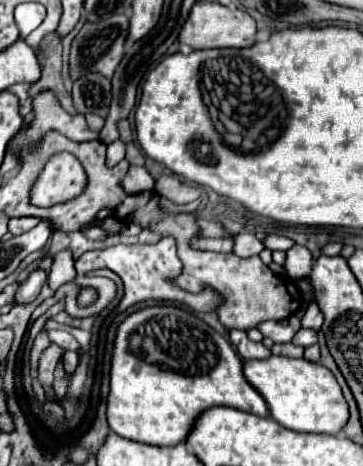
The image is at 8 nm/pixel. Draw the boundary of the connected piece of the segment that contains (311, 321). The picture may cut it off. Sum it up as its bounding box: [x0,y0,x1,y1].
[302,302,322,330]

